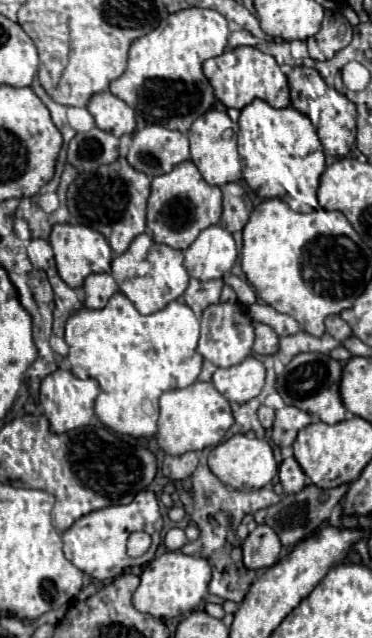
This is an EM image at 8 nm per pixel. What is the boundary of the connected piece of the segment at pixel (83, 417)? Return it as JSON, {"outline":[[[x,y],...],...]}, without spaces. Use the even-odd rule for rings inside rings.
{"outline":[[[57,369],[55,373],[47,375],[41,383],[39,401],[43,405],[45,417],[51,423],[53,433],[65,433],[77,427],[87,425],[93,419],[93,405],[99,395],[99,383],[95,379],[79,379],[69,369]]]}

